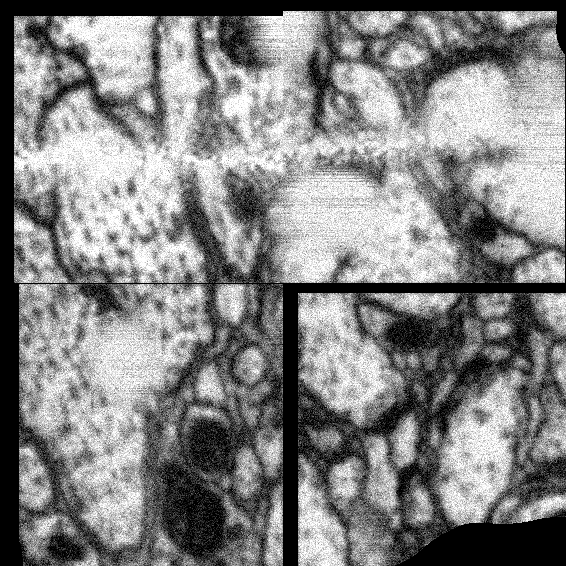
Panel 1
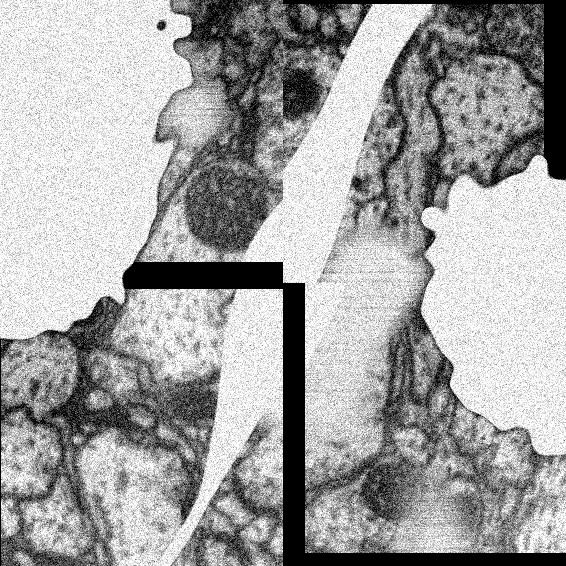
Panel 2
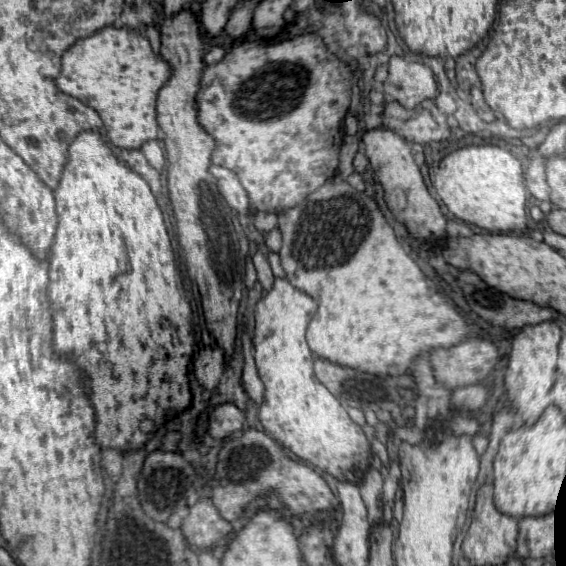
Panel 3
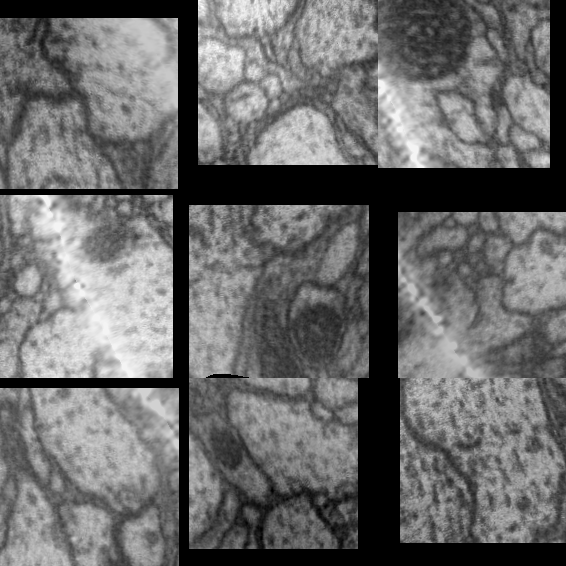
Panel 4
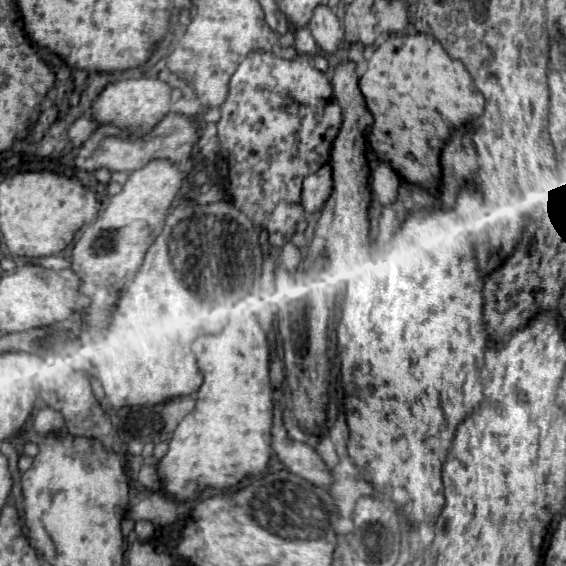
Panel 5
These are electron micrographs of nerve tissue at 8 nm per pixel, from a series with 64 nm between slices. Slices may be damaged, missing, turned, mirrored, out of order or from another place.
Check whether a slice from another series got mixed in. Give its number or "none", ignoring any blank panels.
none

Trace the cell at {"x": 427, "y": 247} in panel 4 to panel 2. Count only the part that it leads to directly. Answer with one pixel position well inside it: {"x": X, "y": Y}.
{"x": 98, "y": 401}

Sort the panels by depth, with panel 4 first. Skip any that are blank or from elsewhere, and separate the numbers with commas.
4, 1, 3, 2, 5

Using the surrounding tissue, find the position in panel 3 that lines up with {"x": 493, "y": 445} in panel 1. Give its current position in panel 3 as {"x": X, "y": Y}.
{"x": 439, "y": 528}

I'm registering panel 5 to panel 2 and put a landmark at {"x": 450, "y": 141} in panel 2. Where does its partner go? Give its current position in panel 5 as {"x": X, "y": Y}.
{"x": 383, "y": 120}

